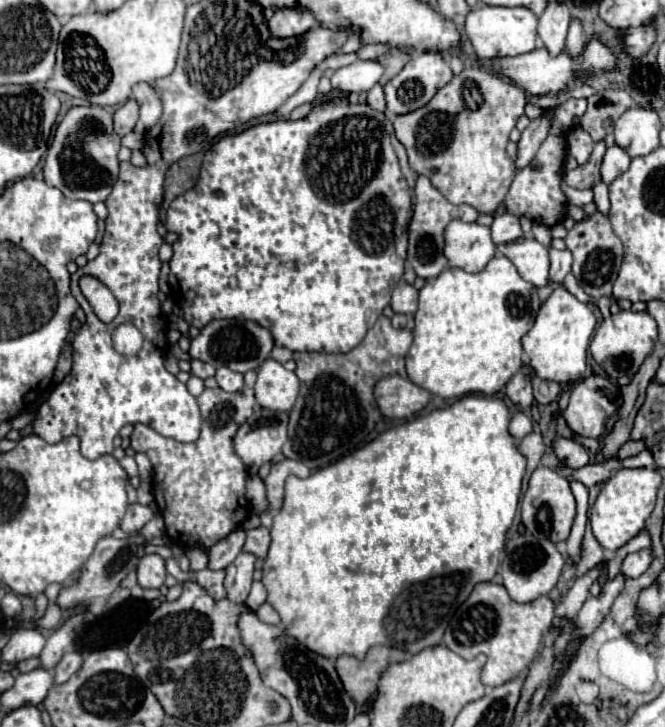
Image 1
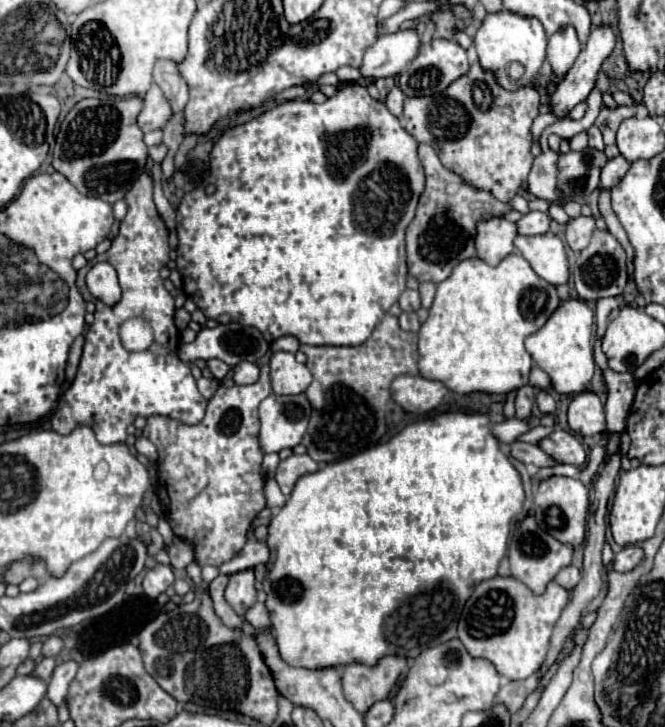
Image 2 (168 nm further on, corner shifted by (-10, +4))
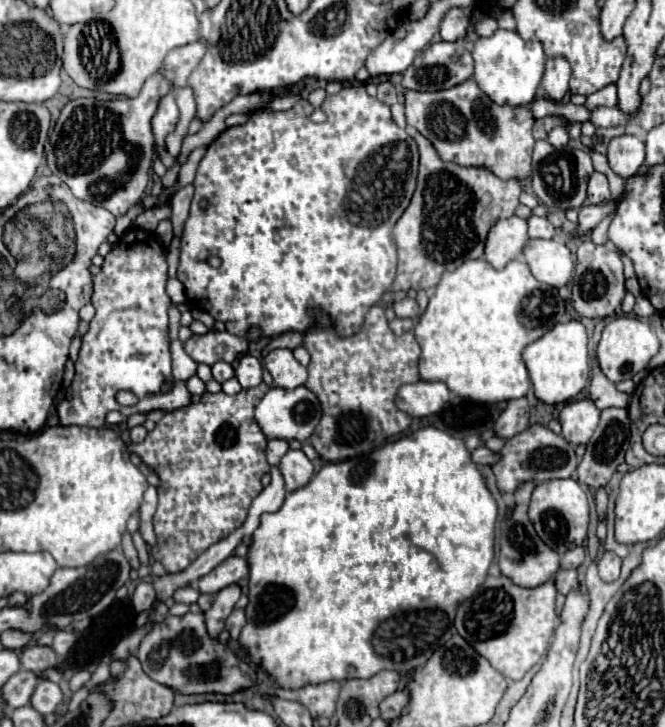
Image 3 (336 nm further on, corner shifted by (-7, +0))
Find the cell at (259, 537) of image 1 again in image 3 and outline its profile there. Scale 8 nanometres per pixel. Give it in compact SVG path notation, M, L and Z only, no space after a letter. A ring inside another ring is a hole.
M230 556L220 566L216 566L210 574L206 574L204 578L200 578L196 586L198 586L198 590L202 594L216 594L216 592L220 592L226 586L240 582L246 574L248 574L248 562L246 562L246 558Z

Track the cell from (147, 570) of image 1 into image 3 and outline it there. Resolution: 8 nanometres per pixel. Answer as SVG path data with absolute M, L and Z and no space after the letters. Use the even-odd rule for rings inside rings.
M140 582L132 594L132 606L136 612L144 612L144 610L150 610L154 602L154 588L152 584L148 582Z

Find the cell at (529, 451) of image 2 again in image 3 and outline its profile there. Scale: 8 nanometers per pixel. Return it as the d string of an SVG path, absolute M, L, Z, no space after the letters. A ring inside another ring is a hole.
M480 446L480 448L476 448L472 452L472 462L476 462L478 466L480 464L492 464L496 460L498 460L498 454L492 452L492 450L488 450L488 448L484 448L484 446Z

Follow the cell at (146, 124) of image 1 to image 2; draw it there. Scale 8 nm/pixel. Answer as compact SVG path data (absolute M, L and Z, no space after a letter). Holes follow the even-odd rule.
M159 60L153 68L153 82L163 90L173 112L181 112L187 104L187 84L177 72L177 64Z

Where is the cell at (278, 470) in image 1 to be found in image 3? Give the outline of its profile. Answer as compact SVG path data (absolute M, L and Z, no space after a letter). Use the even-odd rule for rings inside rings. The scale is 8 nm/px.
M288 450L288 454L280 462L280 470L282 470L288 492L308 484L308 480L314 474L314 466L302 450Z

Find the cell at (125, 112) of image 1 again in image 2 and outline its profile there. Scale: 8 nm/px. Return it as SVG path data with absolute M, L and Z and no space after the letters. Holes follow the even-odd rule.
M153 84L147 94L143 96L143 110L137 118L137 126L143 132L151 132L157 128L163 128L167 124L167 120L173 116L163 92L159 90L157 84Z

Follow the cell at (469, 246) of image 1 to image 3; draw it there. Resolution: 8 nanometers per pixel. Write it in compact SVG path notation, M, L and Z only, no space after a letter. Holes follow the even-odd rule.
M510 216L492 226L484 258L496 270L502 270L510 260L514 260L522 252L526 242L528 242L528 222L518 216Z

